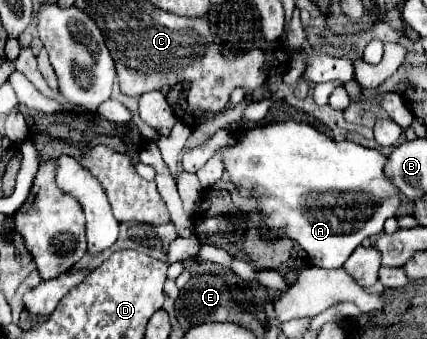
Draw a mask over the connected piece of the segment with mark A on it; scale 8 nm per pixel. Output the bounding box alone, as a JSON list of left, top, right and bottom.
[226,123,402,269]

